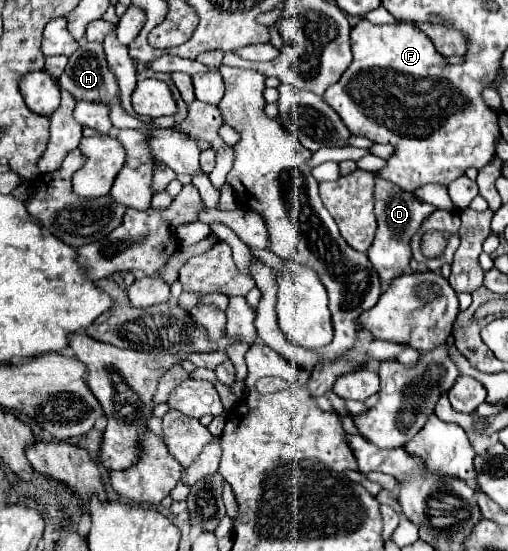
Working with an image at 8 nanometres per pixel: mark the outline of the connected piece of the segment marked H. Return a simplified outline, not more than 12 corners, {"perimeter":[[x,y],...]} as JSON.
{"perimeter":[[83,42],[57,80],[77,102],[103,102],[113,128],[143,128],[117,100],[103,46]]}

